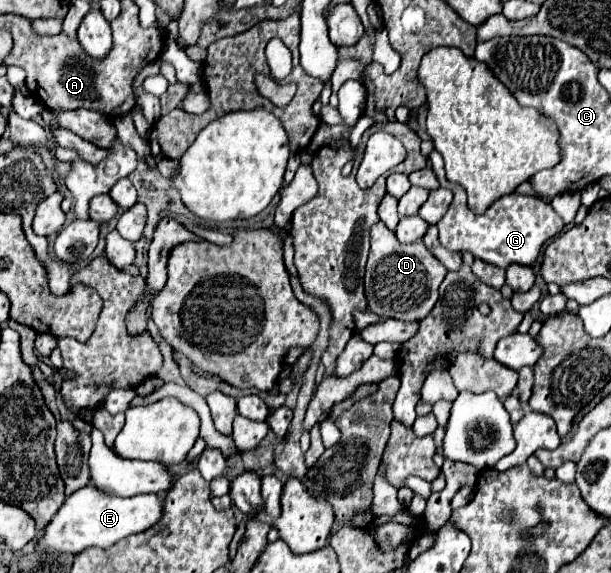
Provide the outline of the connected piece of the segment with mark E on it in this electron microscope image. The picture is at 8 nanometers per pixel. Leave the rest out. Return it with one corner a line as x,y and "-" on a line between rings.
86,485
78,491
74,491
70,497
66,497
64,505
58,509
58,513
50,519
50,523
44,527
42,537
38,539
36,547
44,553
58,551
58,553
72,553
78,555
80,551
88,547
102,547
108,549
116,541
140,533
148,527
152,527
162,515
162,499
154,493
146,495
134,495
134,497
108,497
102,491
98,491
94,485

